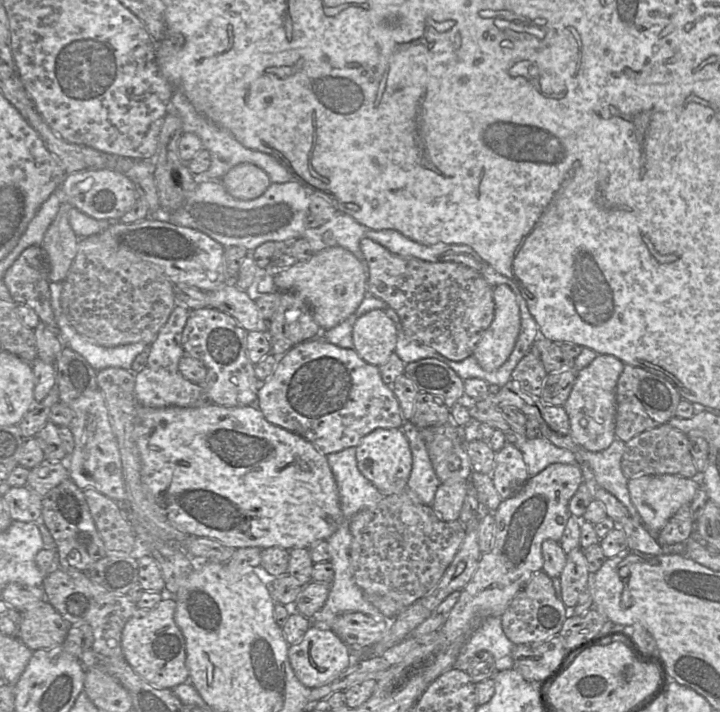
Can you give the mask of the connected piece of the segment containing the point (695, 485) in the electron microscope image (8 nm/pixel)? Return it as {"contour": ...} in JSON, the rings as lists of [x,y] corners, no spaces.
{"contour":[[[670,474],[643,475],[628,479],[630,499],[640,515],[641,522],[651,533],[659,533],[682,506],[690,504],[700,486],[699,479]]]}

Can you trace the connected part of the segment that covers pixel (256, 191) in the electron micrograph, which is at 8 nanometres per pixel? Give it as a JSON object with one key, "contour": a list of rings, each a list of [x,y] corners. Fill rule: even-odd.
{"contour":[[[251,163],[234,166],[220,181],[226,191],[239,200],[252,200],[261,196],[272,183],[263,169]]]}

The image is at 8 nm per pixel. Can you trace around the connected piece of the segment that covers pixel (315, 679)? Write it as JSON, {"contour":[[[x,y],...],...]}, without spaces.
{"contour":[[[311,625],[302,639],[289,646],[288,659],[299,682],[309,689],[319,688],[345,671],[352,663],[350,647],[329,627]]]}

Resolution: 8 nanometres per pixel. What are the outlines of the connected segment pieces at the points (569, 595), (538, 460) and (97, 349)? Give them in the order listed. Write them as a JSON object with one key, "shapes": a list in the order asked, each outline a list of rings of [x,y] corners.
{"shapes":[[[[574,548],[567,554],[566,564],[559,576],[561,599],[567,608],[574,607],[581,593],[589,588],[589,575],[584,550]]],[[[542,436],[534,439],[520,437],[514,445],[521,451],[530,477],[553,463],[577,464],[572,452],[555,446]]],[[[63,282],[49,283],[51,306],[57,323],[57,333],[65,346],[83,356],[96,371],[108,367],[131,369],[133,360],[149,345],[142,342],[126,344],[116,347],[103,347],[91,339],[78,333],[68,321],[61,307]]]]}

